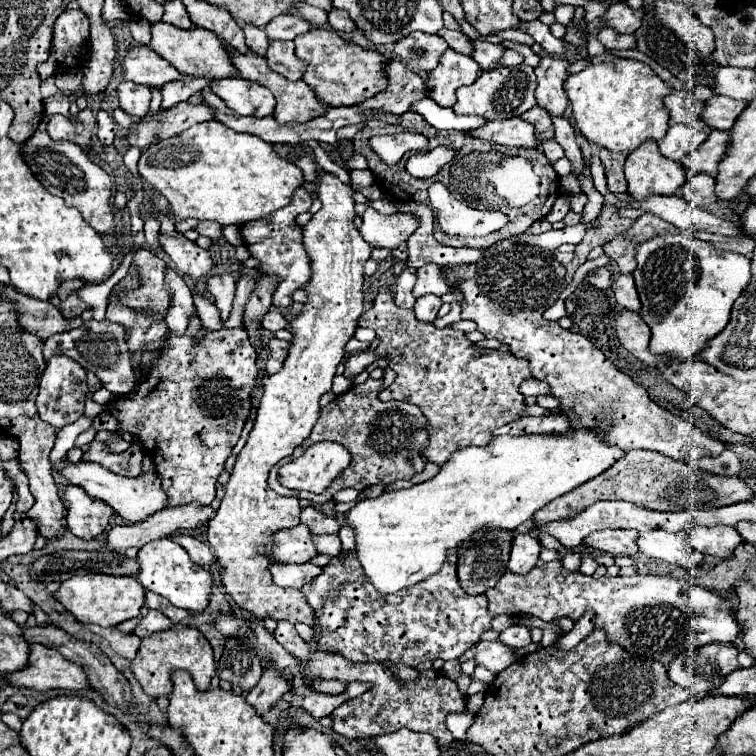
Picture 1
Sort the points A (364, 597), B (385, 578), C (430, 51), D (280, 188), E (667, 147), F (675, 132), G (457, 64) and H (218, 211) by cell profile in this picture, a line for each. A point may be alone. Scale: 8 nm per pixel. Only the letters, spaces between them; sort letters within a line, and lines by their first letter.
A
B
C
D H
E F
G

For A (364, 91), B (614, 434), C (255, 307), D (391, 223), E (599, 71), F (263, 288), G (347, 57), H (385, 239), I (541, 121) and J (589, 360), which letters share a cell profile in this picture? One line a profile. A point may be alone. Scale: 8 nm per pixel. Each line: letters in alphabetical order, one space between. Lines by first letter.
A G
B J
C F
D H
E
I

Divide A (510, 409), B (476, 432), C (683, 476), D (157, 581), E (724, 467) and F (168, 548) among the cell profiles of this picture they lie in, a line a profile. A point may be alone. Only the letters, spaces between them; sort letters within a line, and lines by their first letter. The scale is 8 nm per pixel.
A B
C
D F
E

